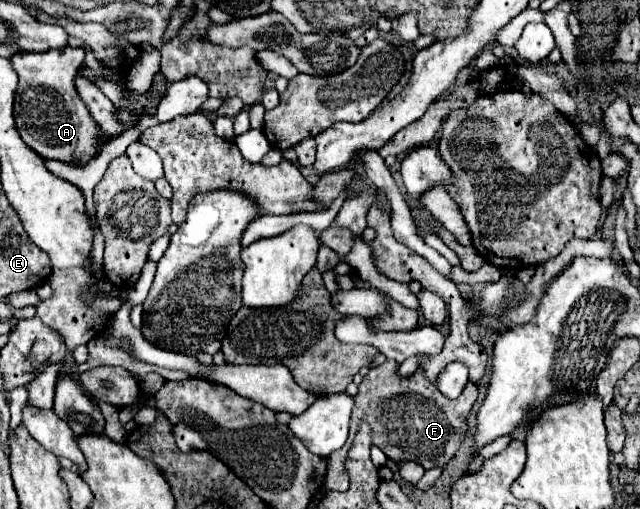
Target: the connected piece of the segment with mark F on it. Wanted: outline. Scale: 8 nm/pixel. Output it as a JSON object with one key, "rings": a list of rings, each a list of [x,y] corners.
{"rings":[[[387,360],[385,364],[373,368],[359,384],[347,444],[329,456],[329,472],[323,484],[325,490],[343,492],[349,488],[345,458],[361,422],[369,422],[373,430],[373,444],[379,446],[391,460],[409,458],[421,462],[425,468],[441,468],[461,446],[467,432],[467,416],[479,396],[477,386],[469,382],[463,394],[457,400],[451,400],[429,384],[423,372],[415,372],[409,378],[399,378],[397,366],[399,364],[395,364],[395,360]]]}

